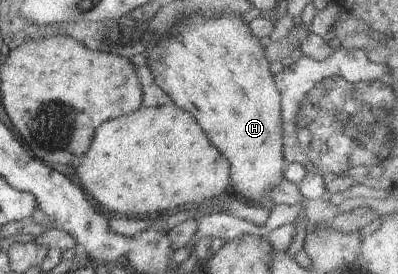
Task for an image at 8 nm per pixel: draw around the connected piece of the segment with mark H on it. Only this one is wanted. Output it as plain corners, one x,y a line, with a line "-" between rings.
187,16
179,22
181,26
177,28
177,34
171,34
143,54
147,58
146,67
155,78
155,85
169,96
175,106
185,108
185,112
199,122
203,132
209,136
209,142
221,150
221,156
227,158
233,188
231,196
257,207
263,199
267,199
265,192
281,184
288,163
283,153
281,94
275,87
263,45
253,32
249,32
249,26
241,16

